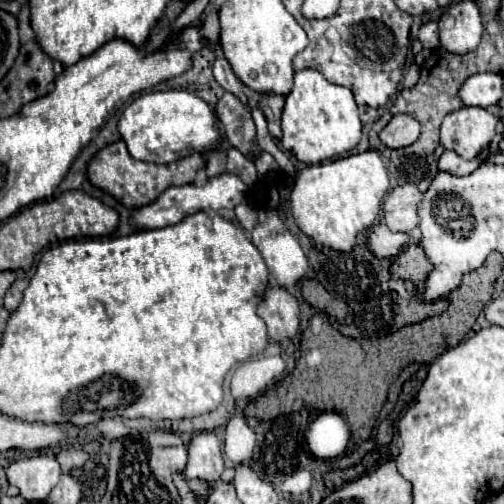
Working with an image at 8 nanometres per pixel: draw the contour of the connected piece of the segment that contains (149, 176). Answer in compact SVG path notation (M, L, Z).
M115 141L113 145L103 147L101 151L97 151L89 159L87 179L95 187L99 187L105 193L109 193L111 197L115 197L127 209L137 209L137 207L153 203L167 187L191 183L195 179L195 173L201 167L203 167L201 155L189 155L189 157L179 159L179 161L169 163L169 165L155 165L155 163L147 163L147 161L135 161L131 155L127 155L125 143L123 141Z

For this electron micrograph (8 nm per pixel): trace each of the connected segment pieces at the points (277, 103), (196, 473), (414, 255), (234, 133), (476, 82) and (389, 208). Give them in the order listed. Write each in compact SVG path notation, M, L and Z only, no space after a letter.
M265 95L261 99L261 107L265 107L261 111L265 113L269 133L273 137L281 137L281 111L283 111L283 105L285 105L285 99L281 95Z
M197 433L189 445L189 463L183 471L185 479L201 479L213 485L223 473L221 441L215 433Z
M415 243L405 247L403 253L391 265L391 275L401 279L411 279L411 281L425 279L427 273L429 273L429 259L425 257L425 251Z
M229 91L223 93L223 97L217 101L215 111L219 119L223 121L223 127L227 131L229 143L239 149L243 155L249 159L259 159L261 149L257 145L257 135L255 135L255 123L251 119L251 113L247 107Z
M475 73L459 89L463 105L489 107L499 103L503 95L503 77L497 73Z
M411 183L395 187L383 203L385 225L391 231L403 231L403 233L409 233L411 229L415 229L419 223L417 209L421 205L421 197L423 193Z

